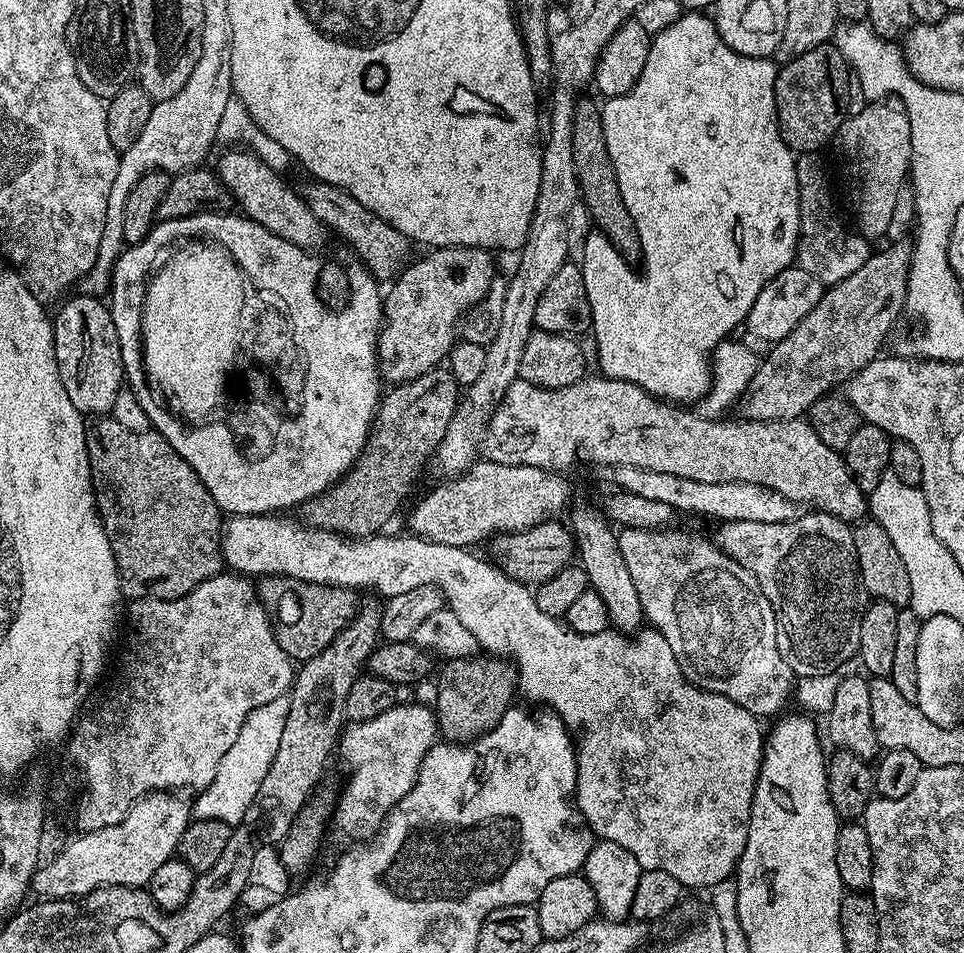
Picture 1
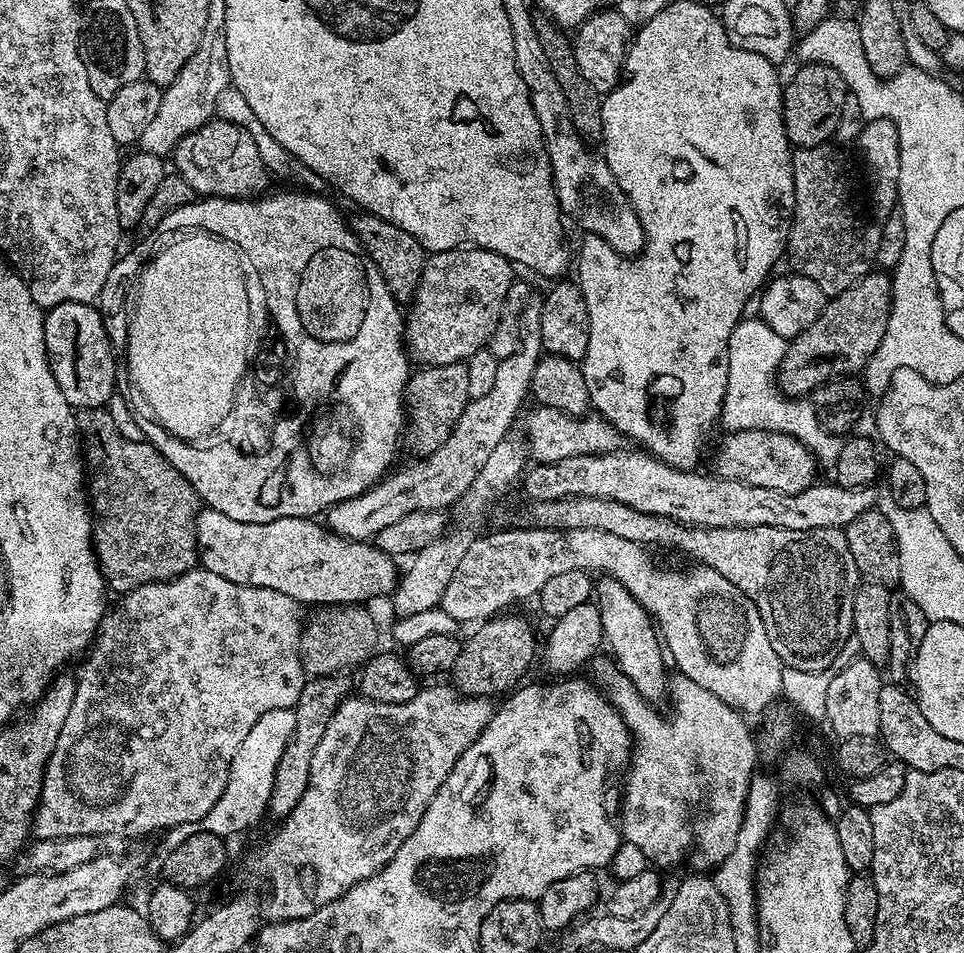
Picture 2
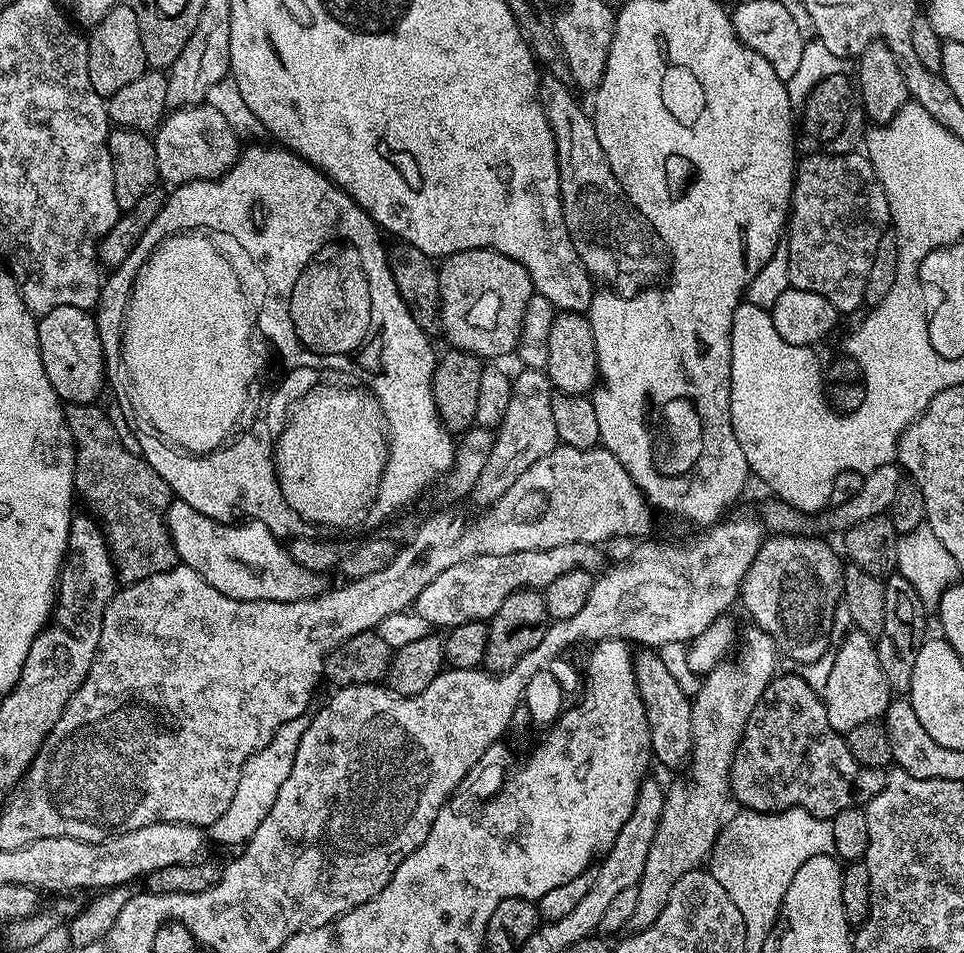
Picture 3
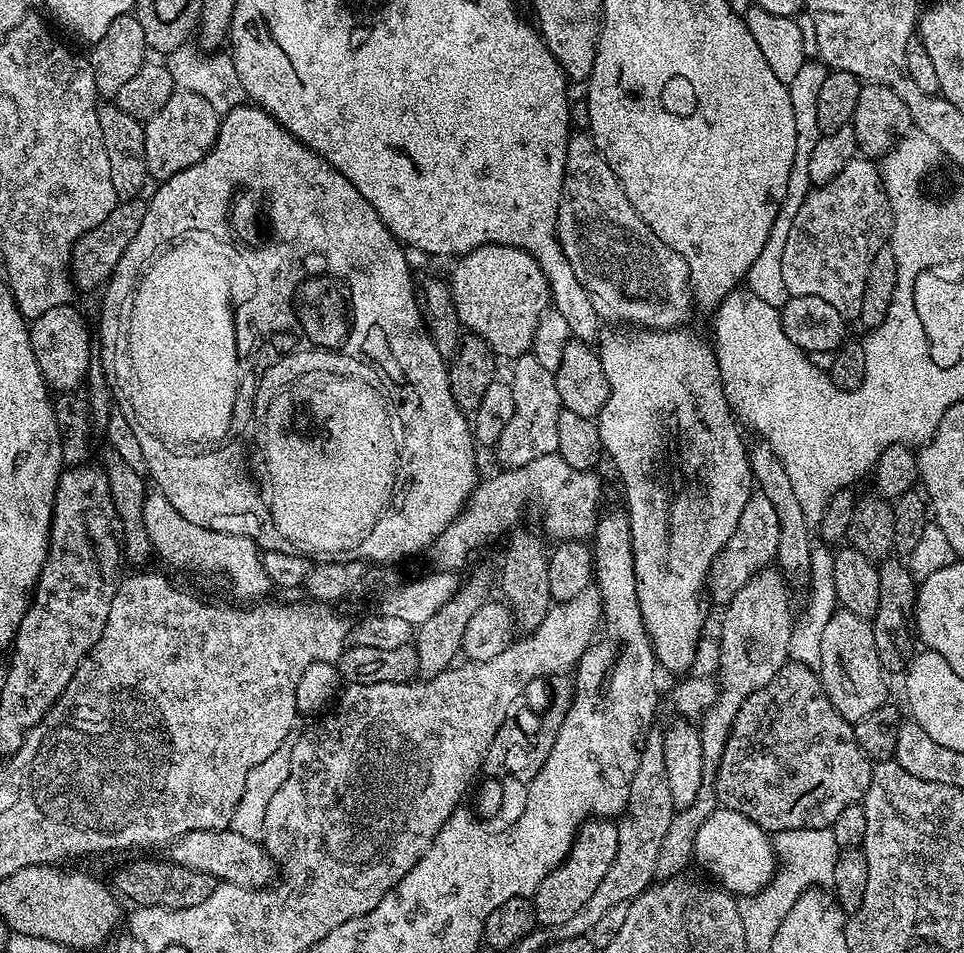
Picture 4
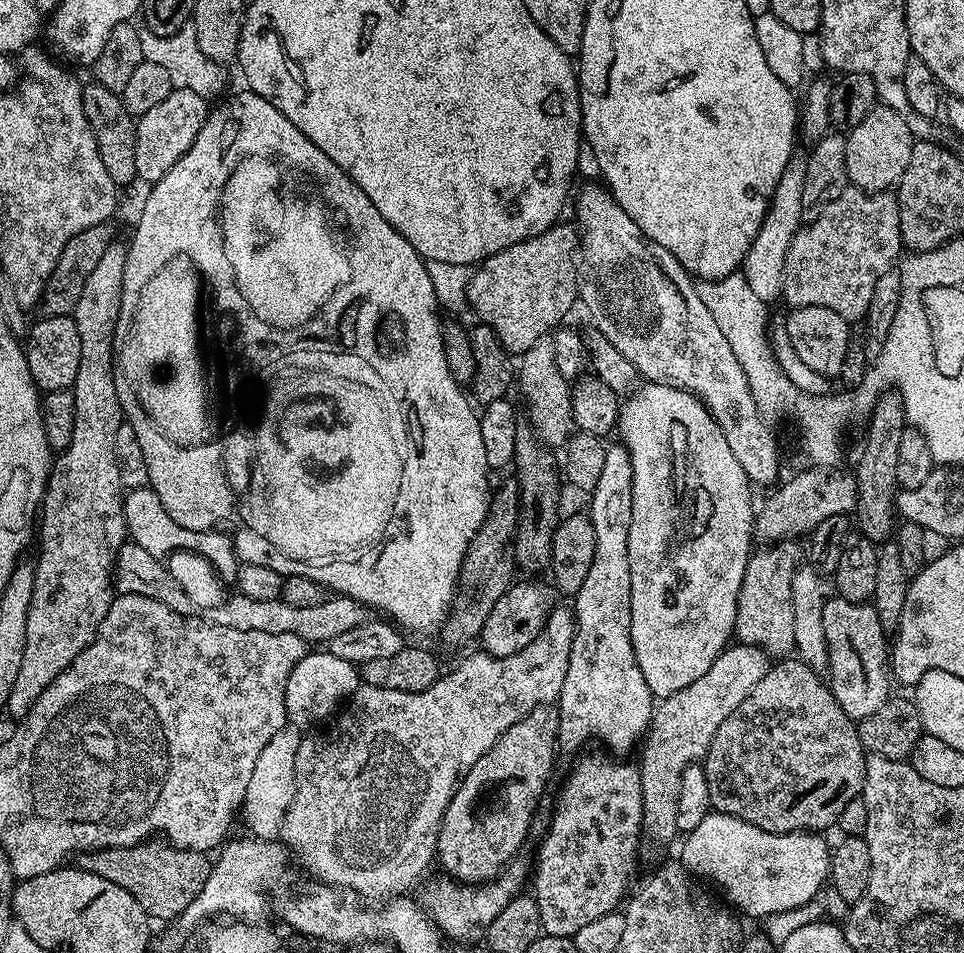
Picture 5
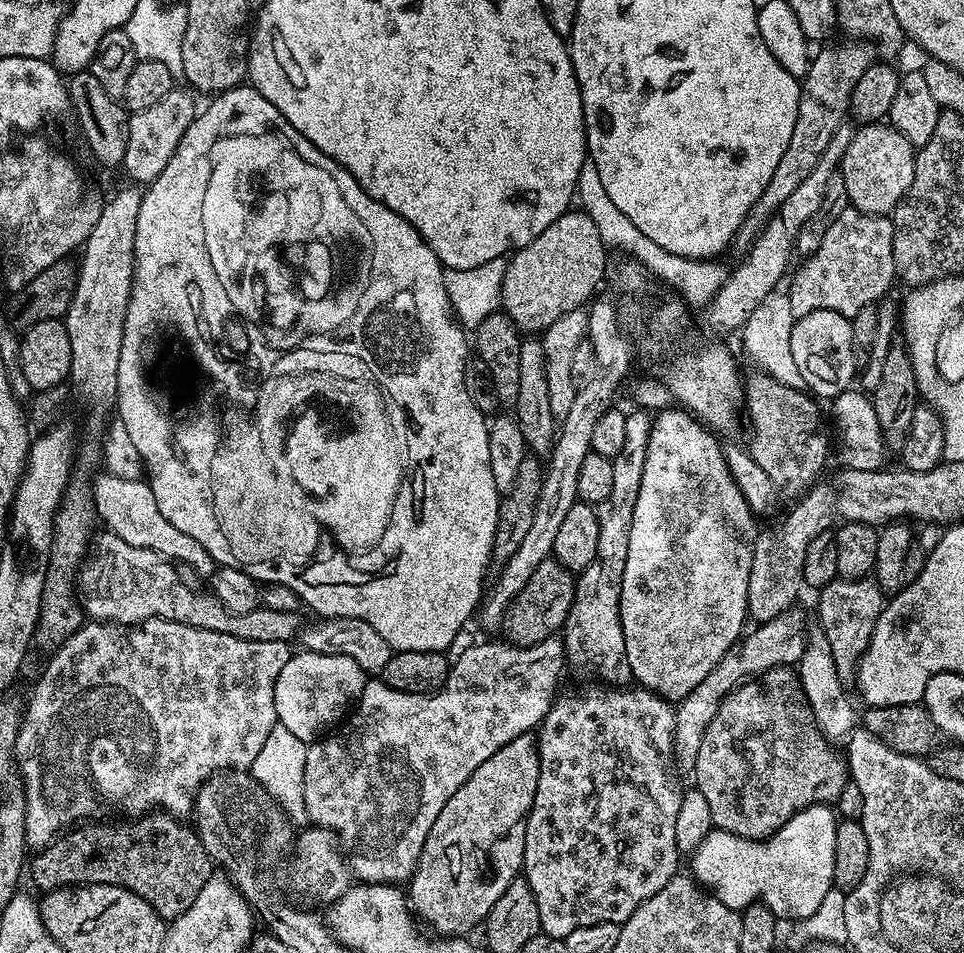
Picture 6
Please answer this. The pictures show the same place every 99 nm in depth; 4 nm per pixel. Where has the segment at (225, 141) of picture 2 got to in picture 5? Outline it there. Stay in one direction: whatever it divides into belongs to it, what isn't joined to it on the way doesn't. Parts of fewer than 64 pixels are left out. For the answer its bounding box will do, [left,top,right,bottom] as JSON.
[134,88,210,182]

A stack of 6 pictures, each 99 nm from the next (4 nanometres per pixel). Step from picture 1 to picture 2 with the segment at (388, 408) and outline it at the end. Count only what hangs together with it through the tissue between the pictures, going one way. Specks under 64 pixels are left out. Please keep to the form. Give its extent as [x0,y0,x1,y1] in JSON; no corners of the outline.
[406,363,468,457]

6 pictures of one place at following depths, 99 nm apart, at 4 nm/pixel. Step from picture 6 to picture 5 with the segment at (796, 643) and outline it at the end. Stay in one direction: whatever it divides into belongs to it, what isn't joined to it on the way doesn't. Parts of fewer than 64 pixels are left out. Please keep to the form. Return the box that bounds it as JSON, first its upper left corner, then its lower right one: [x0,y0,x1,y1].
[638,643,770,844]

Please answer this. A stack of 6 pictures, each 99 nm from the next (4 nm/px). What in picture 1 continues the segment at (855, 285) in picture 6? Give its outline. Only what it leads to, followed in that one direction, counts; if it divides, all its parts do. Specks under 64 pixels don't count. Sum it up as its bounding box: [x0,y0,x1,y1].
[795,152,874,286]

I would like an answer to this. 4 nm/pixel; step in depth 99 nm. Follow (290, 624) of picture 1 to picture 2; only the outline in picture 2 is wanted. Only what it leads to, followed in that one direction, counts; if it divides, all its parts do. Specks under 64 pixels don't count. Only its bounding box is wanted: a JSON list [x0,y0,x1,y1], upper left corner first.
[300,603,380,677]

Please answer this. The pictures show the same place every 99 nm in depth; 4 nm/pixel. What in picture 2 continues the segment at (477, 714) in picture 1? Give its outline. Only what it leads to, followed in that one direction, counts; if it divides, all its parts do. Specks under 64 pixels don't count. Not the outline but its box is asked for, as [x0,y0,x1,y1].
[450,614,538,698]

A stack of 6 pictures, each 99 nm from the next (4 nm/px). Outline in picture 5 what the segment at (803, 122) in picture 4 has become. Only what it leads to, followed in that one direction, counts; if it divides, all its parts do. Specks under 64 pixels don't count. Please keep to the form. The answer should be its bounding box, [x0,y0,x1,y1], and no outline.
[742,166,804,304]

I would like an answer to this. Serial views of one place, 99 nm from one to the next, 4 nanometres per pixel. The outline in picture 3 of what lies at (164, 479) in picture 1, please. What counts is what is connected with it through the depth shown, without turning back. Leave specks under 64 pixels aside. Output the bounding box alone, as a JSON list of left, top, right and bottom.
[64,402,178,586]

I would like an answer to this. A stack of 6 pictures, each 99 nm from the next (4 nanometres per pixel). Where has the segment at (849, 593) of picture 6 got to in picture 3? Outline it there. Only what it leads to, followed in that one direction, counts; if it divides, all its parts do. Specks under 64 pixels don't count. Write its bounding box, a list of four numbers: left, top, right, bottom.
[822,630,890,734]

